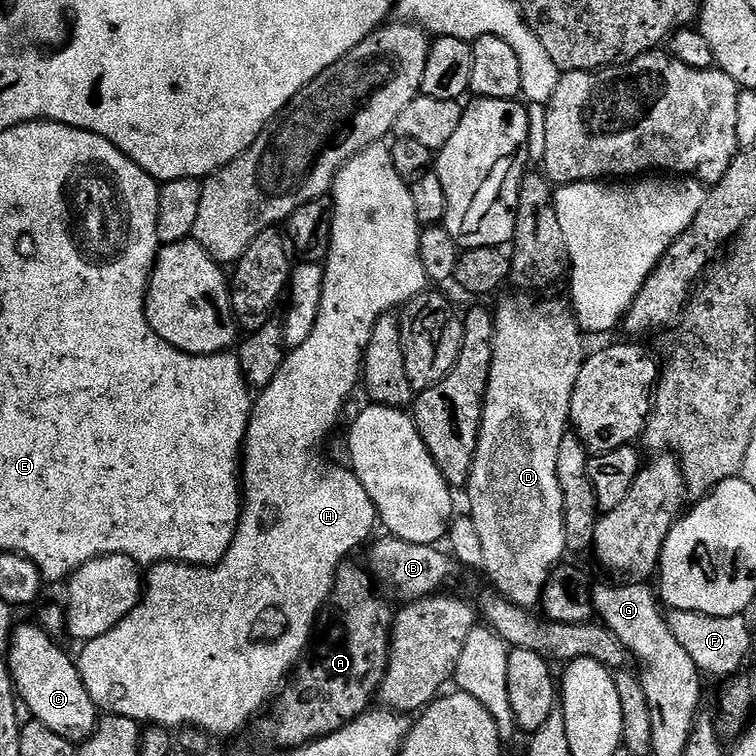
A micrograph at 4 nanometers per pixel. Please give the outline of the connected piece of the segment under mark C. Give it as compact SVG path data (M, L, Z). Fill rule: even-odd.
M17 623L12 629L11 640L6 649L6 659L8 661L8 670L12 673L12 683L14 691L18 697L19 703L29 708L31 719L42 722L54 730L62 738L73 742L83 742L91 738L92 733L96 731L98 723L98 709L96 704L90 698L86 686L80 677L80 669L77 661L72 660L55 644L53 637L45 632L43 628L32 624Z

